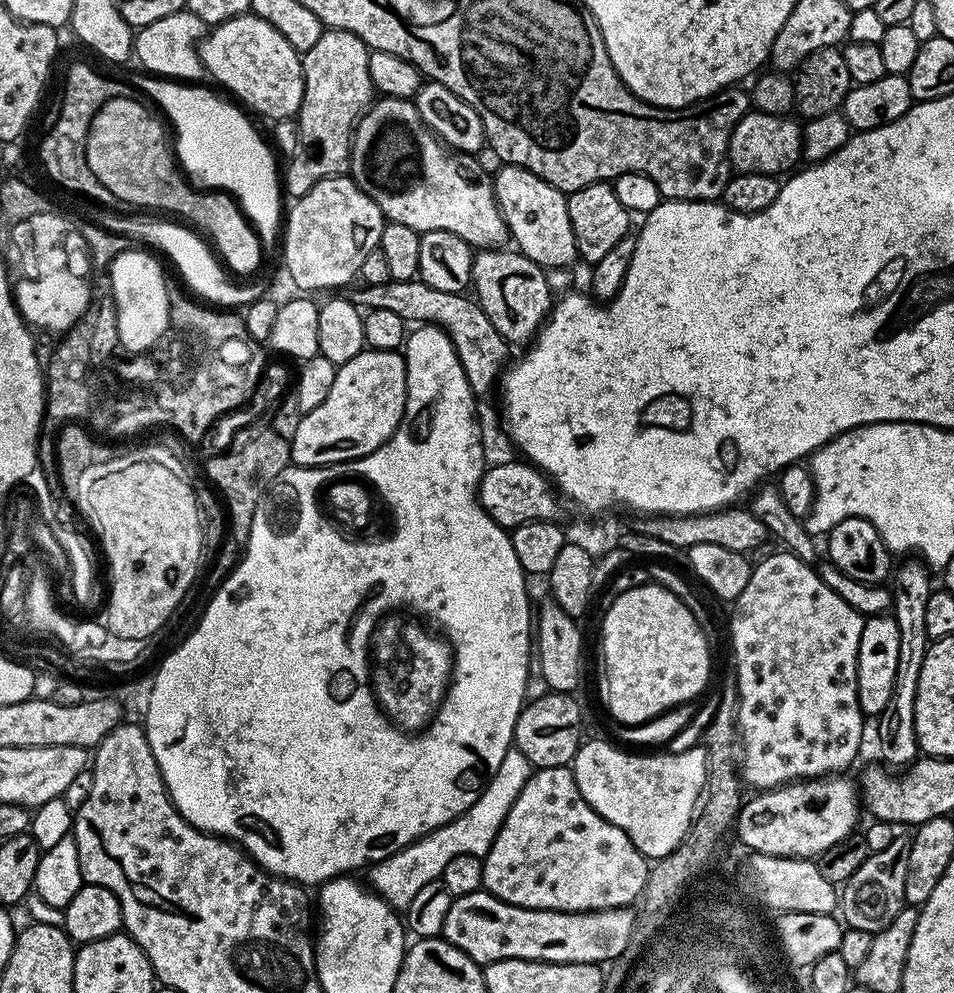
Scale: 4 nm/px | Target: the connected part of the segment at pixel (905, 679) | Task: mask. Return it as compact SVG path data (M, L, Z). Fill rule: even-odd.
M908 558L905 564L897 563L894 568L896 588L892 592L891 615L898 622L898 674L894 678L894 694L890 694L890 702L886 702L886 710L878 717L880 723L880 756L885 765L907 766L917 759L918 745L914 730L914 702L918 694L918 678L922 674L922 662L926 662L926 654L930 637L926 634L926 602L930 602L930 594L934 591L933 573L927 564L919 558Z

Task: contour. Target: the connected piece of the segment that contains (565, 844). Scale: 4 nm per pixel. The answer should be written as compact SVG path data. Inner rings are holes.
M571 767L538 768L522 786L522 794L510 806L494 846L483 856L483 891L502 902L523 908L541 908L555 912L597 912L607 908L626 908L643 897L650 869L649 861L630 842L618 826L602 818L582 798Z

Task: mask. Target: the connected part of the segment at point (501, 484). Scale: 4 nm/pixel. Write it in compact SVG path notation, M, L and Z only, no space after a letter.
M527 462L496 464L485 471L480 479L478 499L484 513L505 530L516 528L531 520L556 520L557 493L547 476Z

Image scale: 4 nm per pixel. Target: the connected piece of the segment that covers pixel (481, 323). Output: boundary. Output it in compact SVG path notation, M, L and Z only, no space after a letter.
M419 278L389 280L387 284L364 284L356 293L351 293L350 299L353 304L365 309L394 310L394 314L398 314L398 318L405 322L435 324L437 328L444 329L450 342L454 342L454 350L462 366L468 371L468 381L473 393L478 396L489 390L494 382L494 376L489 371L498 367L507 350L510 350L509 343L498 334L484 310L471 295L434 290L434 286L426 286Z

